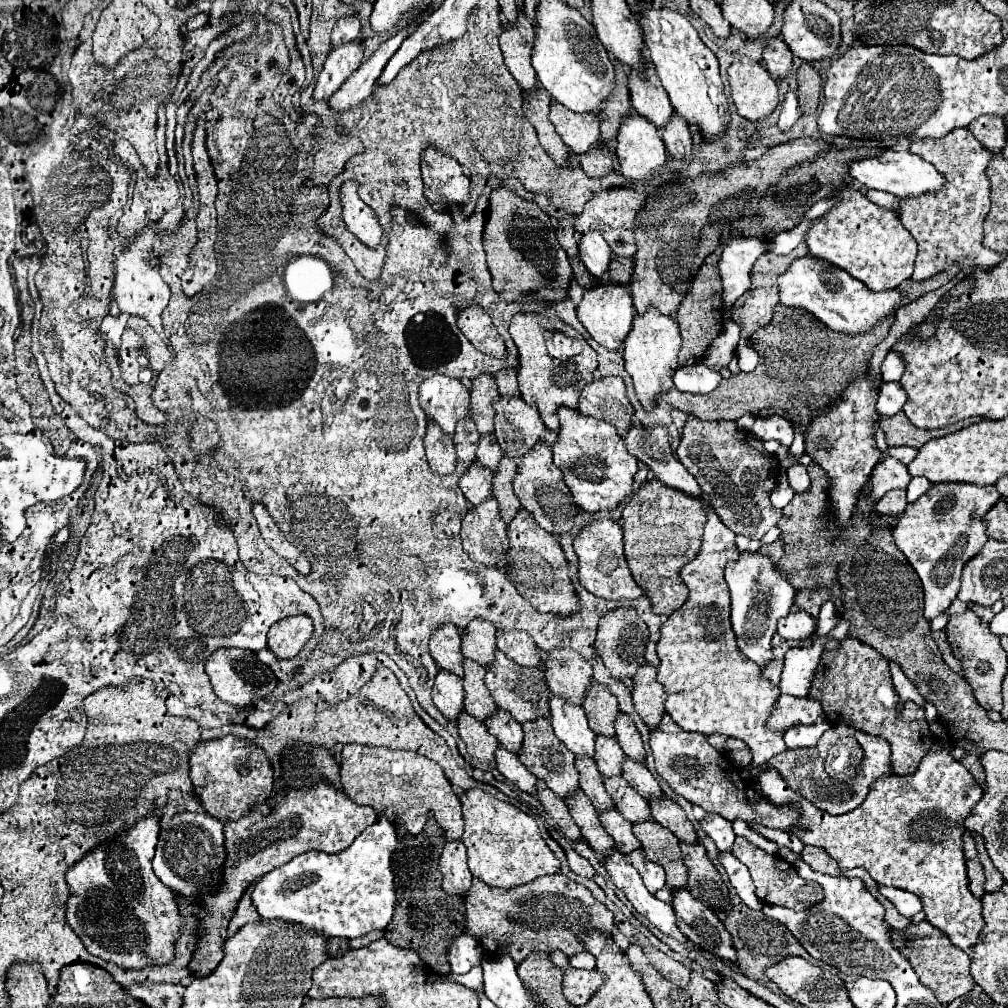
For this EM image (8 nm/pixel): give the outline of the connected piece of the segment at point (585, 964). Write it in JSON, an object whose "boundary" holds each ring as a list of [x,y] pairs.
{"boundary":[[[582,952],[582,954],[576,954],[576,956],[572,956],[570,958],[570,964],[574,966],[574,968],[594,968],[596,966],[596,958],[592,956],[592,954],[588,954],[588,952]]]}

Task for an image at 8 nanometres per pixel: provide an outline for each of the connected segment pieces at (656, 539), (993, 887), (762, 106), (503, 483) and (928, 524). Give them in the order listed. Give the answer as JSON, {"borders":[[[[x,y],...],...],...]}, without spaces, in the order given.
{"borders":[[[[656,478],[642,486],[626,504],[620,520],[624,532],[626,560],[636,584],[650,598],[656,614],[670,616],[686,602],[688,588],[680,578],[680,568],[696,558],[702,542],[704,524],[706,514],[696,498],[662,486],[662,482],[658,482]]],[[[974,834],[974,840],[976,840],[976,848],[978,848],[980,862],[982,862],[984,872],[986,872],[986,886],[984,886],[984,890],[986,890],[986,892],[996,892],[996,890],[1000,890],[1000,888],[1006,884],[1006,880],[1004,880],[1004,876],[994,868],[992,860],[990,860],[990,856],[988,856],[988,852],[986,852],[982,834]]],[[[748,58],[736,60],[728,68],[728,82],[738,114],[750,122],[768,118],[780,104],[778,82],[770,78],[760,62]]],[[[504,456],[502,462],[500,462],[498,472],[494,474],[494,498],[500,504],[500,514],[502,514],[502,520],[506,524],[510,524],[520,510],[520,502],[518,502],[518,498],[514,494],[514,488],[512,488],[516,470],[518,468],[516,468],[514,460]]],[[[934,484],[932,490],[908,504],[904,514],[892,528],[896,546],[910,560],[912,568],[922,580],[924,588],[924,616],[932,622],[942,614],[960,590],[962,570],[988,540],[988,526],[982,520],[988,510],[998,502],[996,486],[974,484]]]]}

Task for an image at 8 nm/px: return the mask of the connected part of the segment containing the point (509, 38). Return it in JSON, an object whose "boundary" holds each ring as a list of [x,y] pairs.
{"boundary":[[[522,14],[522,18],[518,18],[518,26],[506,24],[504,32],[500,36],[504,62],[524,92],[542,88],[536,78],[536,72],[532,68],[534,38],[536,38],[534,24],[526,14]]]}

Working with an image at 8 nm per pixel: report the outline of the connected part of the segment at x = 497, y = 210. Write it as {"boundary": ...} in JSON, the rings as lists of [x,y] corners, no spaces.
{"boundary":[[[508,188],[492,190],[484,248],[492,274],[492,286],[502,300],[516,302],[524,296],[532,296],[538,300],[542,298],[550,306],[568,298],[570,282],[574,278],[572,266],[556,238],[556,224],[534,202],[520,198]]]}

